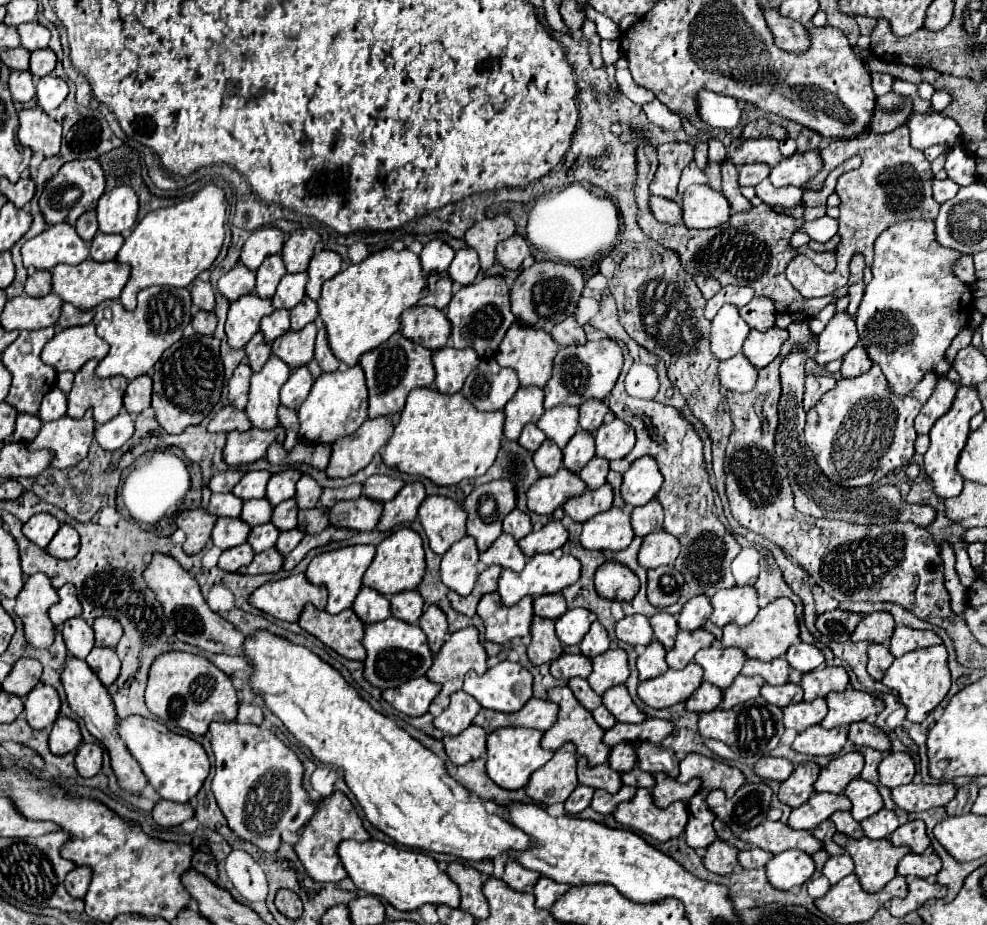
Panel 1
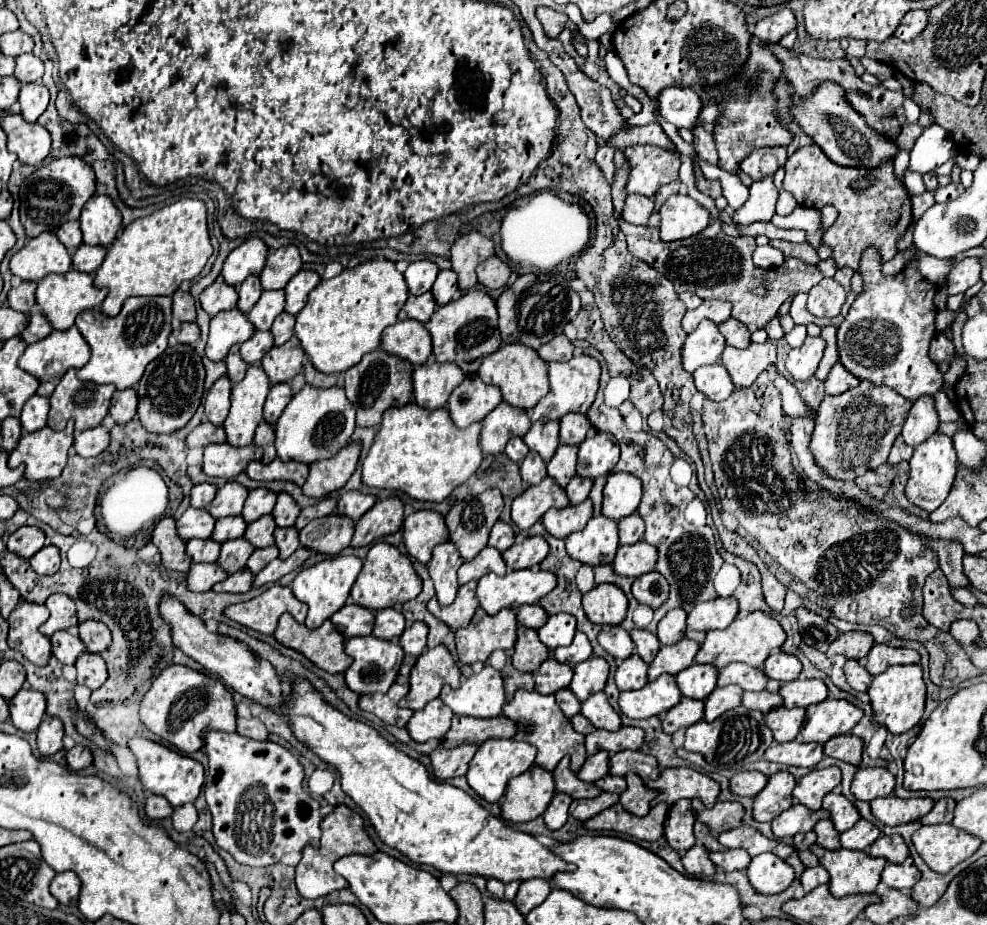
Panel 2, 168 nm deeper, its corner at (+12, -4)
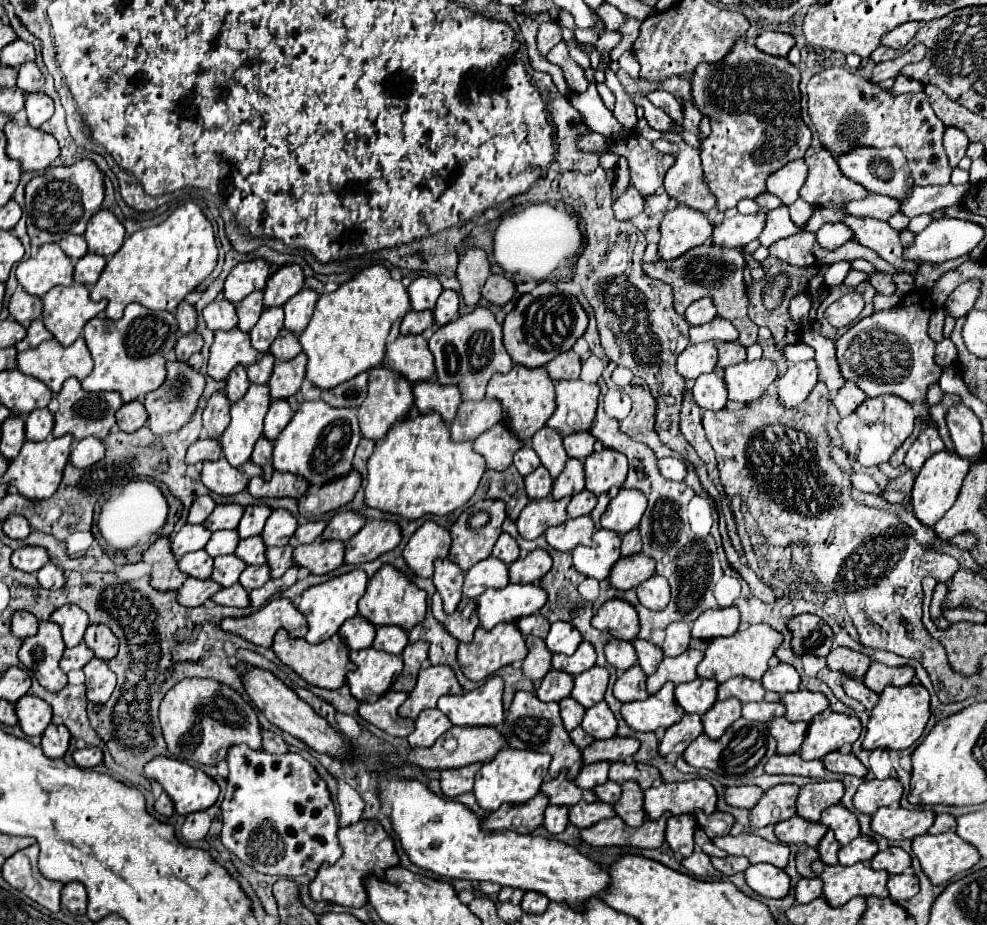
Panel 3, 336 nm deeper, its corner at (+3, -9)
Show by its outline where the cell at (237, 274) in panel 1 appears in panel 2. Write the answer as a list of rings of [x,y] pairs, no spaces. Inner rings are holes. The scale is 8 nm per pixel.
[[[216,280],[212,286],[208,286],[202,296],[200,296],[200,304],[202,308],[214,316],[222,310],[232,310],[236,308],[236,302],[238,302],[238,292],[234,286],[226,284],[224,280]]]

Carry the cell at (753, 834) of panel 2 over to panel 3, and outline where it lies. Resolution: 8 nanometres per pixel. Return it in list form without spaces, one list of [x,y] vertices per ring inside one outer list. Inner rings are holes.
[[[741,833],[737,837],[715,837],[713,843],[727,855],[743,855],[751,863],[771,863],[785,869],[789,859],[789,847],[783,843],[769,843],[755,833]]]

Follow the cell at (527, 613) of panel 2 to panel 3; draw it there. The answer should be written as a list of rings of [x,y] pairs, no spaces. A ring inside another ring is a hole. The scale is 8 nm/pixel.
[[[539,613],[523,617],[517,621],[517,627],[523,635],[537,635],[537,637],[547,637],[549,631],[549,621],[545,617],[541,617]]]

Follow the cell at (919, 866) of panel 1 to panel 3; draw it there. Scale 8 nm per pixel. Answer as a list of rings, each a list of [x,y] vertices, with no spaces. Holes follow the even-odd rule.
[[[899,873],[899,875],[889,877],[887,887],[889,887],[889,897],[895,903],[905,903],[913,895],[917,895],[919,881],[917,881],[917,877],[913,873]]]

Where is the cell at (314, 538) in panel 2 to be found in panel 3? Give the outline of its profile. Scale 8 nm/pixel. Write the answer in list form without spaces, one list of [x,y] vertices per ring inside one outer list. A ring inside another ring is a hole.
[[[315,539],[309,545],[295,547],[293,565],[307,569],[311,575],[325,575],[335,571],[343,563],[343,541],[321,541]]]

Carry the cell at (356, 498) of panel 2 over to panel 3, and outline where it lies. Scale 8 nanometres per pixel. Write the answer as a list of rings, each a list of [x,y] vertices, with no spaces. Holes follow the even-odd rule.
[[[353,511],[337,513],[325,527],[321,539],[325,541],[349,541],[355,533],[361,531],[365,525],[365,519]]]

